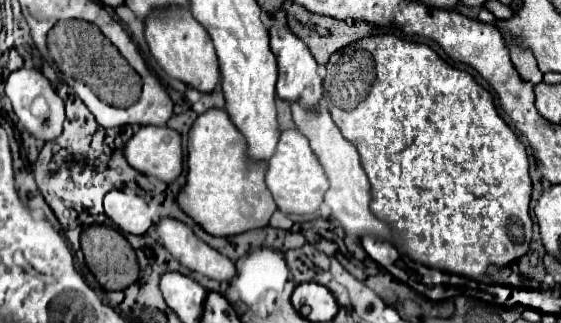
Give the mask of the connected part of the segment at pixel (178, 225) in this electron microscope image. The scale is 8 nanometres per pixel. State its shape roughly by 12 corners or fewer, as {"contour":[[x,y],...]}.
{"contour":[[163,218],[157,234],[181,266],[219,282],[237,274],[187,224]]}

